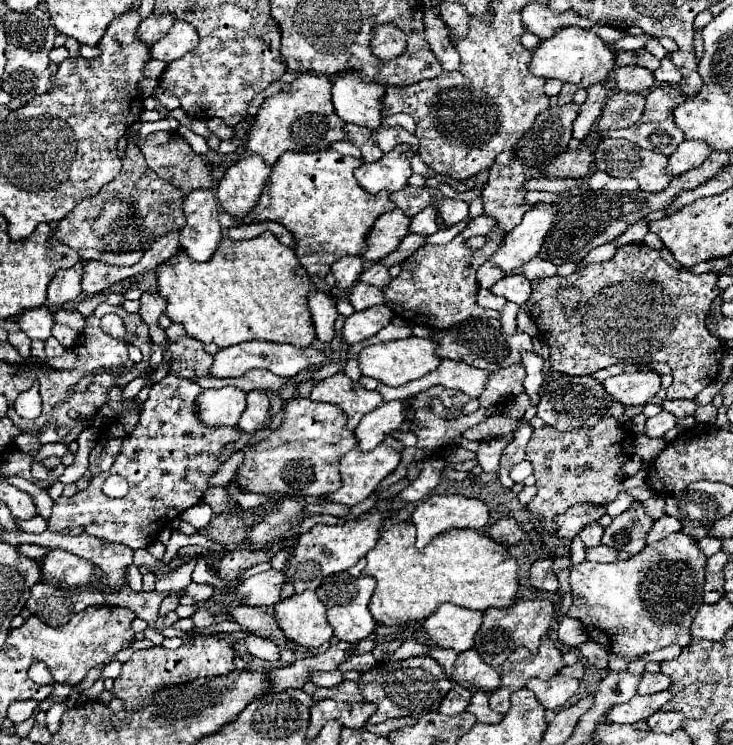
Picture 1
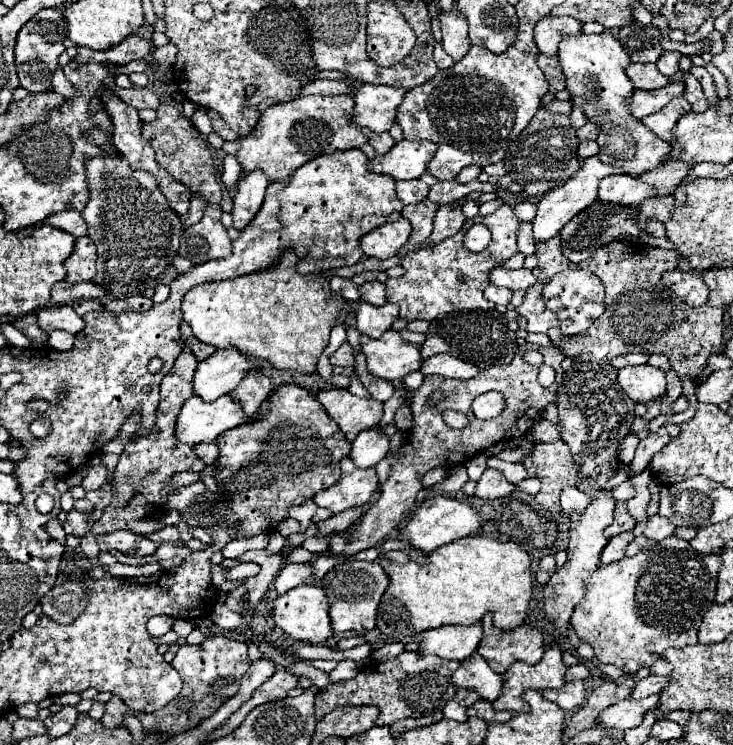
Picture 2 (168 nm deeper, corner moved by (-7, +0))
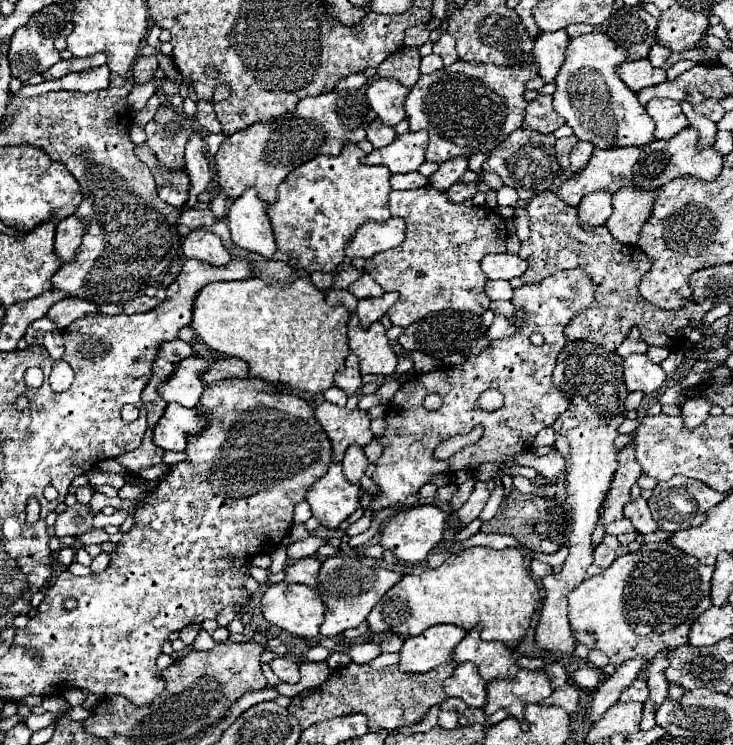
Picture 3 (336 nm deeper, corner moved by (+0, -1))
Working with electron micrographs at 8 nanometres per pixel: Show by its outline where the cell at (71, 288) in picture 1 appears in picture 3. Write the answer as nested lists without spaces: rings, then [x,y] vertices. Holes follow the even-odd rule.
[[[75,216],[63,218],[57,224],[57,232],[55,232],[55,254],[63,264],[73,262],[73,258],[77,256],[77,250],[81,246],[81,238],[85,234],[85,224],[81,220],[77,220]]]

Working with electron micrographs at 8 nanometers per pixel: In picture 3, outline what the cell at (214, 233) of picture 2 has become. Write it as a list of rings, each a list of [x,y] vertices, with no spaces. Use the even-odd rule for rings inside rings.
[[[203,226],[191,230],[187,236],[183,236],[181,246],[183,246],[185,258],[203,260],[213,266],[225,266],[231,260],[221,238]]]

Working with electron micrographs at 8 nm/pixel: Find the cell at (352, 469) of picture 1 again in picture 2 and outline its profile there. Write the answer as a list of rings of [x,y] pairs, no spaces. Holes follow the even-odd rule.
[[[344,457],[340,461],[340,479],[328,489],[322,489],[314,495],[314,503],[318,507],[324,507],[332,513],[340,513],[346,509],[362,507],[366,501],[370,501],[372,493],[376,491],[376,471],[370,469],[356,469],[350,457]]]

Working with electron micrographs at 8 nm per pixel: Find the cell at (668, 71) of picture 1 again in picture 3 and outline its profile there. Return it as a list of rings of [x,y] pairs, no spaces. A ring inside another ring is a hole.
[[[653,44],[651,52],[649,52],[649,62],[651,62],[655,68],[661,68],[663,62],[665,62],[669,56],[671,56],[671,50],[669,50],[669,48],[665,48],[665,46],[661,46],[661,44]]]

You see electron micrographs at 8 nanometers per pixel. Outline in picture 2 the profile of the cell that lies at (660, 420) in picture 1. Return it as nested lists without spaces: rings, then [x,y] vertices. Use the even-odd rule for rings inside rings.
[[[660,427],[656,433],[650,433],[646,439],[642,439],[642,441],[638,443],[638,449],[636,449],[636,457],[634,457],[634,461],[630,463],[628,477],[634,477],[634,475],[642,473],[642,471],[648,467],[652,455],[658,453],[668,441],[670,441],[670,435],[668,435],[666,427]]]

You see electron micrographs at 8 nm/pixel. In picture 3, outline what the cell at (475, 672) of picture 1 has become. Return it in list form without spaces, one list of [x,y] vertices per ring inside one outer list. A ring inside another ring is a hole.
[[[461,662],[455,672],[443,682],[443,690],[447,696],[461,698],[467,706],[483,708],[487,702],[487,684],[479,676],[477,666],[471,662]]]

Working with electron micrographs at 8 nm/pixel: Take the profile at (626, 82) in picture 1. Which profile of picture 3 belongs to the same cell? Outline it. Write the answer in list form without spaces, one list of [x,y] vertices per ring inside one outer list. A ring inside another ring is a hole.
[[[649,60],[623,62],[617,66],[617,74],[633,92],[639,92],[647,86],[655,86],[655,84],[661,84],[667,80],[665,70],[653,68]]]

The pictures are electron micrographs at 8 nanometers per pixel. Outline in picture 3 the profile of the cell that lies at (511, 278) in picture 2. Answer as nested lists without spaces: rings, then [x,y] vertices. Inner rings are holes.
[[[491,254],[481,260],[481,270],[489,280],[513,280],[525,274],[527,262],[511,254]]]

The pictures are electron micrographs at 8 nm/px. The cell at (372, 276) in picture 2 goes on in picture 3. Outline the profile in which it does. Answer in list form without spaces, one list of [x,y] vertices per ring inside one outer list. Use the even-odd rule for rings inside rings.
[[[353,266],[341,270],[341,272],[335,276],[333,288],[349,288],[357,278],[361,278],[363,272],[365,272],[365,270],[357,270],[357,268],[353,268]]]

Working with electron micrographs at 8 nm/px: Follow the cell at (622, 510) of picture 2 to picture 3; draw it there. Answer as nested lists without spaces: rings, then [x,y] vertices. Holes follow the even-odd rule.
[[[621,518],[621,520],[615,520],[615,522],[611,522],[609,526],[605,526],[605,530],[607,530],[607,534],[615,534],[615,536],[619,536],[619,534],[625,534],[625,532],[635,532],[633,524],[631,524],[627,518]]]

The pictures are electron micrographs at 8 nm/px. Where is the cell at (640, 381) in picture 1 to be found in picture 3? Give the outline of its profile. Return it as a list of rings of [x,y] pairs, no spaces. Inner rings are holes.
[[[631,354],[623,360],[623,374],[625,374],[625,386],[629,392],[645,392],[651,394],[657,388],[663,386],[667,380],[663,368],[659,364],[649,362],[645,354]]]

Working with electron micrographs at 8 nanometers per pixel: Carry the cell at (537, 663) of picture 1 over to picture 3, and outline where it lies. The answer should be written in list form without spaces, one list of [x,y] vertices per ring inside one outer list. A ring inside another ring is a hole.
[[[521,668],[513,680],[491,680],[487,684],[487,704],[483,710],[485,714],[493,714],[503,708],[517,720],[523,720],[525,704],[541,702],[551,692],[549,674]]]

